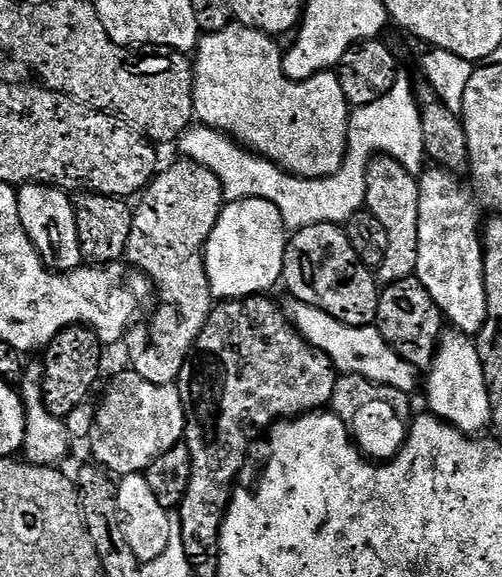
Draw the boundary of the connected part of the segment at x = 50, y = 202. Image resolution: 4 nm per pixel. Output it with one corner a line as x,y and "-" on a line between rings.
30,184
17,190
19,200
19,220
23,220
23,228
29,239
35,244
46,266
54,272
80,270
83,266
81,241
77,217
73,207
74,199
66,191
56,186

